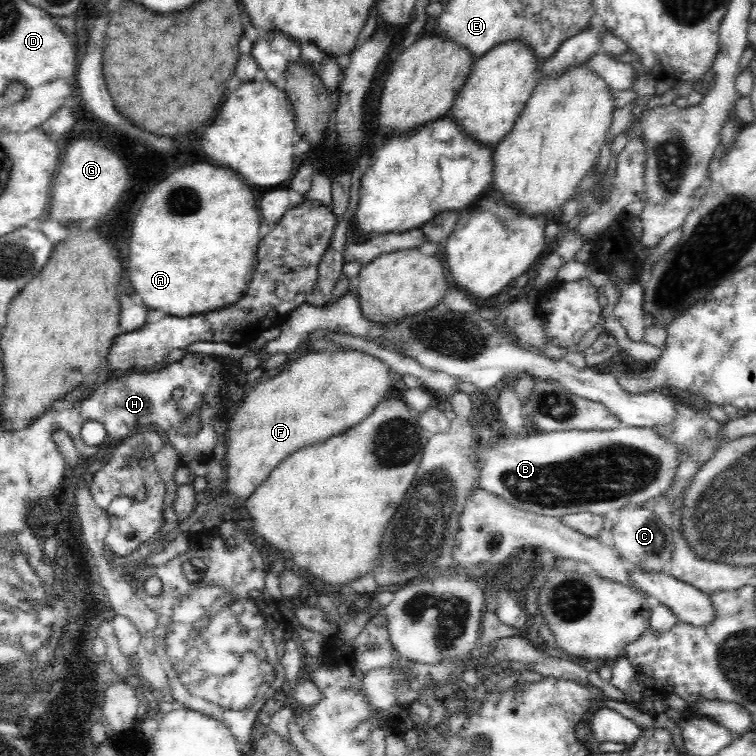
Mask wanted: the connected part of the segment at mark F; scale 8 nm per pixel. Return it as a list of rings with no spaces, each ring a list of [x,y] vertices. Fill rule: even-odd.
[[[335,347],[331,351],[324,348],[295,355],[295,360],[286,363],[277,373],[264,376],[251,386],[232,422],[226,426],[230,445],[223,457],[227,477],[222,490],[248,498],[283,458],[307,444],[336,436],[367,417],[380,400],[388,396],[391,379],[392,373],[384,361],[350,347]]]

